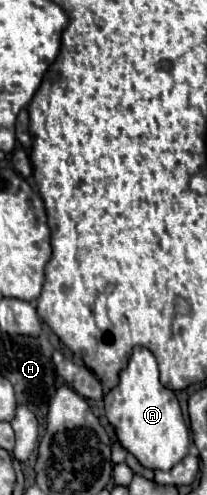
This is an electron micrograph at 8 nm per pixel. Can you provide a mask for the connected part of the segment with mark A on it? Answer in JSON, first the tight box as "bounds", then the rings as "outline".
{"bounds":[105,347,189,469],"outline":[[[135,347],[129,365],[121,371],[121,381],[105,395],[105,415],[119,443],[147,469],[171,469],[189,453],[189,429],[183,421],[175,393],[161,385],[153,353]]]}

